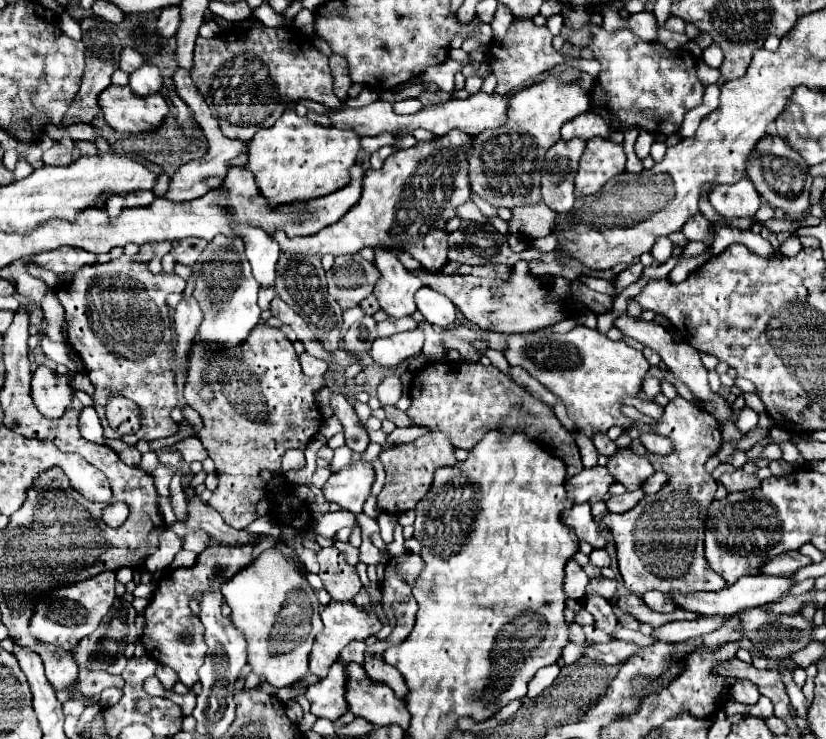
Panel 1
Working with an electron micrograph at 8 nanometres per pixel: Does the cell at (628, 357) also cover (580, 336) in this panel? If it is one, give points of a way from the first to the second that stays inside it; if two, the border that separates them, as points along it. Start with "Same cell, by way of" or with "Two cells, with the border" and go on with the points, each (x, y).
Same cell, by way of (583, 346)

